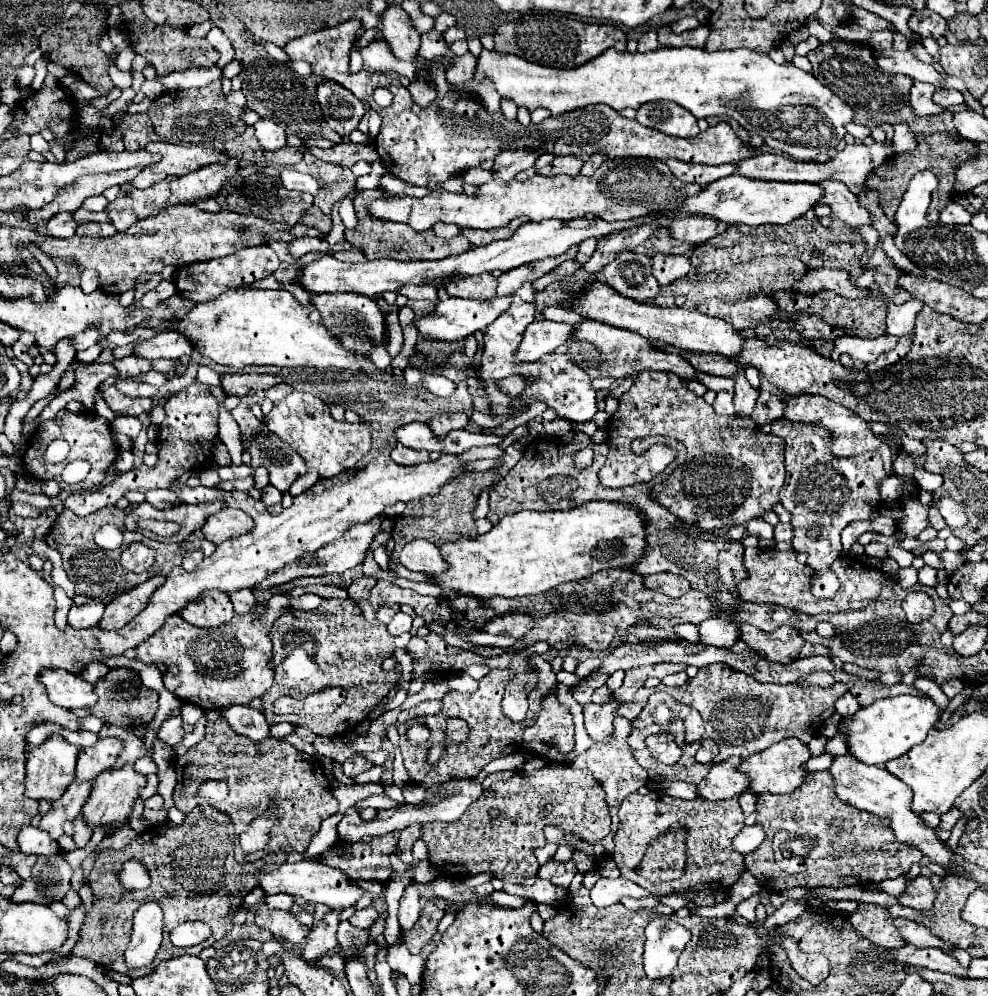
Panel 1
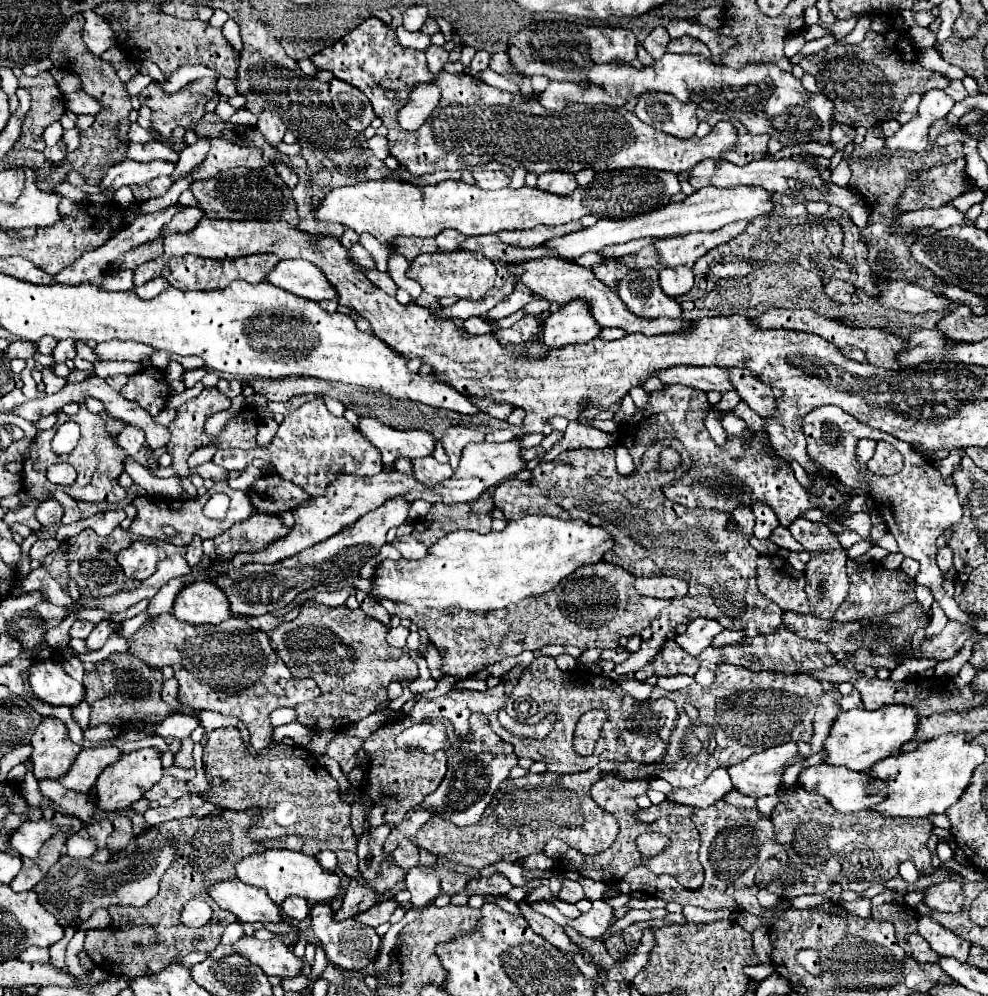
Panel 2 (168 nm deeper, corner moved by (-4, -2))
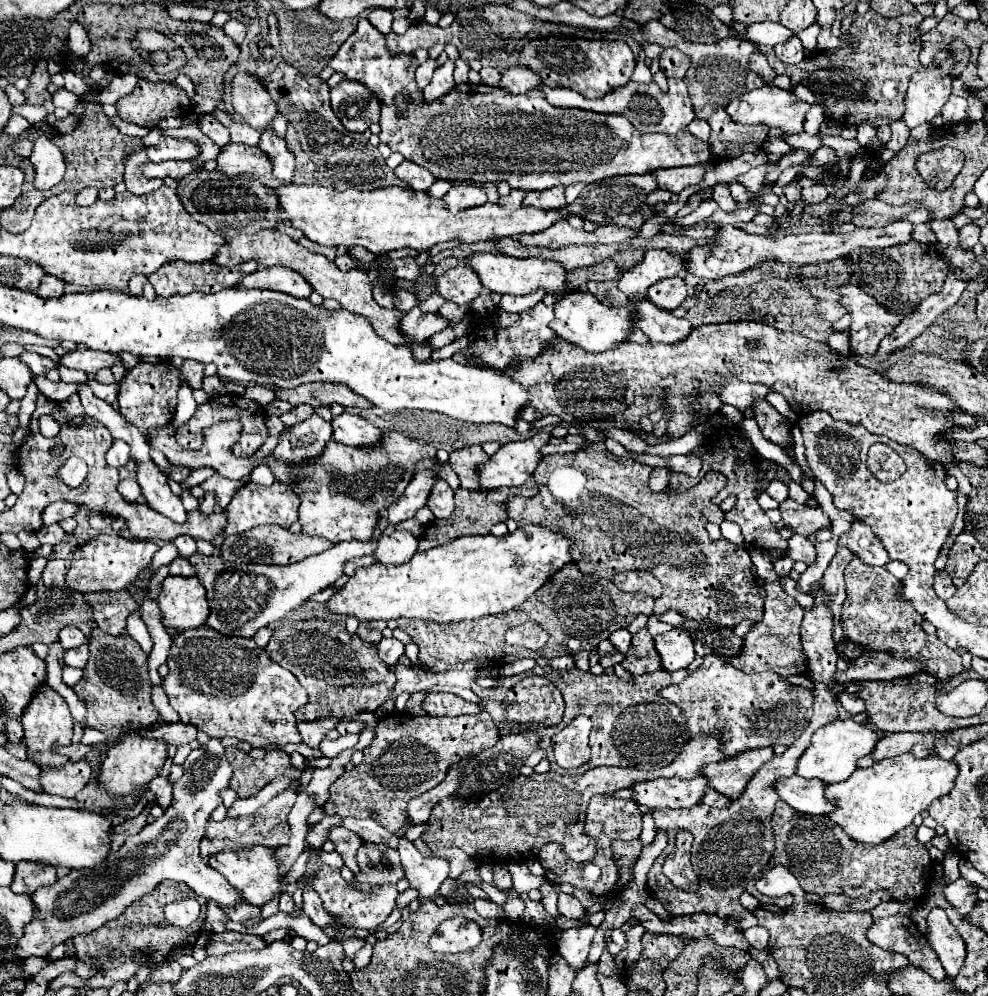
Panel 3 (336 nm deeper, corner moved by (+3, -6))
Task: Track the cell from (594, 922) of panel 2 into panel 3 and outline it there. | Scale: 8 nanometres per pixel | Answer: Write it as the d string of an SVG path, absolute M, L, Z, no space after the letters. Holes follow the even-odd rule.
M591 924L581 926L581 928L569 928L557 940L559 954L565 958L565 962L569 964L571 970L579 972L579 970L585 968L587 954L589 954L589 948L591 948L591 940L593 940L595 930L597 928L591 926Z

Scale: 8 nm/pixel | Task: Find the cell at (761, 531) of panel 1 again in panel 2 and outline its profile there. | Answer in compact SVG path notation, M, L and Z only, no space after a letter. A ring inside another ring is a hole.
M784 526L774 528L768 540L774 542L776 546L780 546L780 548L786 548L786 550L796 550L796 552L802 552L802 550L804 550L804 548L790 536L790 532L788 532Z

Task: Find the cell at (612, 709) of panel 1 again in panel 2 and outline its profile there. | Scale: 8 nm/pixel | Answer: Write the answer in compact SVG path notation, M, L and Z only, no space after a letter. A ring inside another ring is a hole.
M720 664L716 668L716 680L708 688L696 682L676 691L666 691L656 687L646 702L651 704L661 697L667 697L676 704L679 714L672 736L668 740L666 754L660 762L666 764L666 768L658 772L658 778L670 782L674 788L692 788L702 780L706 780L706 776L710 776L710 772L716 770L718 766L726 768L734 766L750 758L754 752L780 746L790 740L808 742L814 734L812 720L822 694L824 694L822 684L806 674L782 674L782 672L756 674L748 672L746 668L734 668L730 664ZM684 704L692 704L700 712L694 732L702 740L703 747L700 754L694 757L686 757L681 751L684 730L686 726L692 724ZM710 736L716 738L718 746L716 745L716 750L707 752L705 742L708 742Z

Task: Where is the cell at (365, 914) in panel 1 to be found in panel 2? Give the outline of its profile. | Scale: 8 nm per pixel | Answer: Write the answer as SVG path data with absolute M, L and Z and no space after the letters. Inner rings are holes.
M382 900L382 902L374 904L372 908L368 908L366 912L362 912L356 920L366 924L366 926L370 926L370 928L376 928L376 926L380 926L380 924L390 920L390 916L396 910L396 906L398 904L394 900Z

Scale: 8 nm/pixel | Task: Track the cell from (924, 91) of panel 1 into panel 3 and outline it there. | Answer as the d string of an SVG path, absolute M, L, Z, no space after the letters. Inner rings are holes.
M895 120L895 122L891 122L891 132L893 132L893 136L891 136L891 140L885 144L885 148L893 150L893 152L897 154L897 152L907 144L909 128L907 128L907 124L905 124L903 120Z

